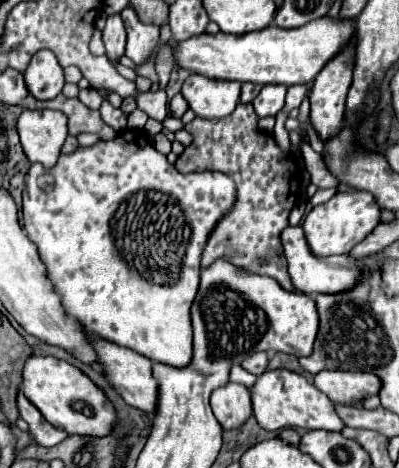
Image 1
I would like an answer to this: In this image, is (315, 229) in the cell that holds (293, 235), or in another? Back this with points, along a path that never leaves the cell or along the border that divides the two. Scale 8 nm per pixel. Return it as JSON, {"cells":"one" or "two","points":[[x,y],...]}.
{"cells":"two","points":[[301,225],[301,227],[304,229],[306,240],[309,244],[310,250],[316,256],[326,257],[350,253]]}

